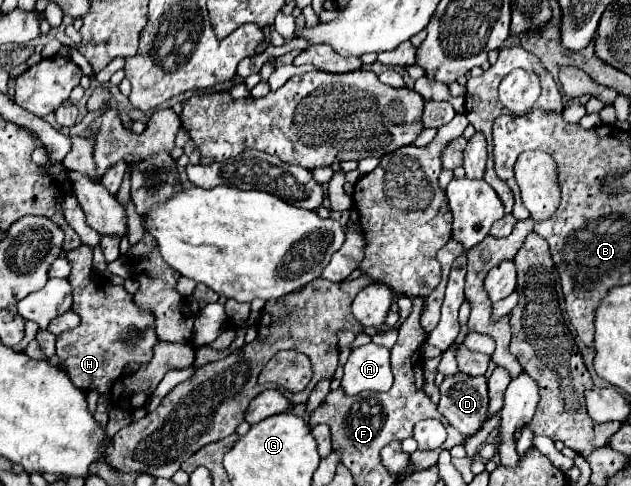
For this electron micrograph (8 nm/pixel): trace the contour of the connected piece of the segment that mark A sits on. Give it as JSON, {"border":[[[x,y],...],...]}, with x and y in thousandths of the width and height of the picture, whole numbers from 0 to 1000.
{"border":[[[593,704],[571,716],[558,716],[558,728],[545,749],[542,802],[552,815],[564,815],[580,802],[615,807],[618,794],[621,794],[618,724]]]}

